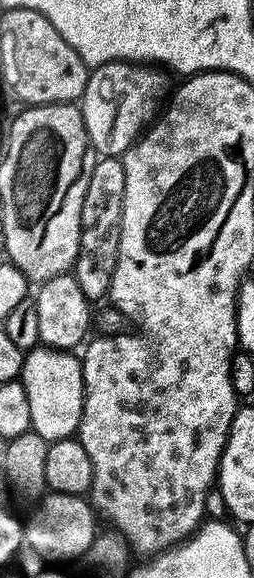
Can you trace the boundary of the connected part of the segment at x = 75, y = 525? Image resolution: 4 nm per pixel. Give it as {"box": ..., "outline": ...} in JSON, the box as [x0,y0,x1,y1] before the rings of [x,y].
{"box":[23,492,99,562],"outline":[[[49,492],[41,496],[37,509],[26,519],[23,524],[23,540],[30,544],[41,556],[55,562],[73,562],[81,557],[91,546],[99,533],[98,517],[95,509],[85,496],[72,496]]]}

